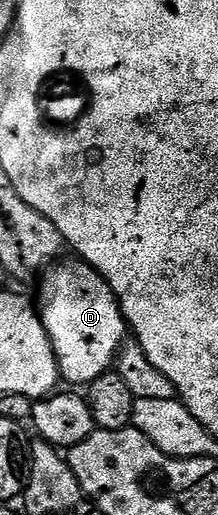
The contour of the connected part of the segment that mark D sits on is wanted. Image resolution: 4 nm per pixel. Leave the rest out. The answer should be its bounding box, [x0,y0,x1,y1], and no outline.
[38,259,129,387]

